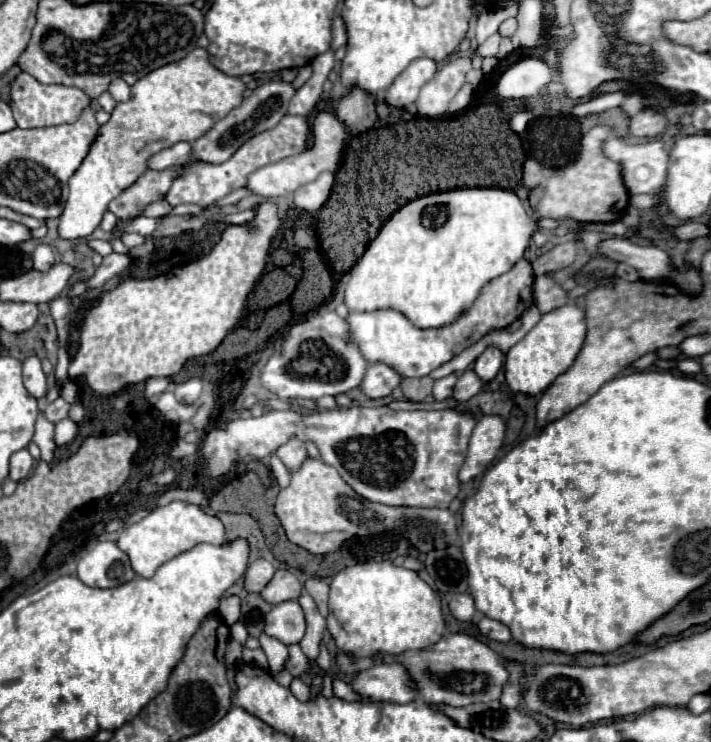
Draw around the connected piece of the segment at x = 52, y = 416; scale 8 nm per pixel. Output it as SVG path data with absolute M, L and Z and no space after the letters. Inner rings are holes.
M58 397L54 403L50 403L50 405L46 407L44 415L46 415L46 419L48 419L48 421L58 423L58 421L62 421L62 419L66 417L68 409L70 409L70 405L68 405L68 403L66 403L62 397Z

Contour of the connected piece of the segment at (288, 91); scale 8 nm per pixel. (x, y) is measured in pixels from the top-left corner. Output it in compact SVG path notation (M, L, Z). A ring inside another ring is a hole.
M268 81L268 83L260 85L260 87L256 87L254 93L242 101L240 107L232 109L208 133L204 133L200 139L196 139L192 143L194 153L196 153L196 161L222 163L222 161L230 159L236 153L236 149L240 145L244 145L250 137L272 129L286 115L290 99L294 97L294 93L296 93L296 89L290 83L284 83L284 81Z

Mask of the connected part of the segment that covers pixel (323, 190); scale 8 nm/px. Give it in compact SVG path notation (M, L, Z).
M322 173L316 181L312 181L308 185L302 185L294 193L294 201L300 209L304 209L308 213L318 213L320 207L326 203L332 185L334 185L334 175L332 173Z

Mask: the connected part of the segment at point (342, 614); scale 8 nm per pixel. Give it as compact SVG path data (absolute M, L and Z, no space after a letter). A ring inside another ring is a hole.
M366 561L342 569L330 583L330 615L326 623L338 649L354 657L426 649L444 635L440 599L432 587L414 571L396 567L390 561Z

